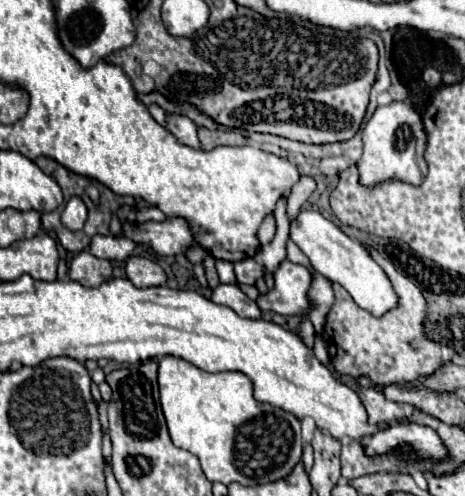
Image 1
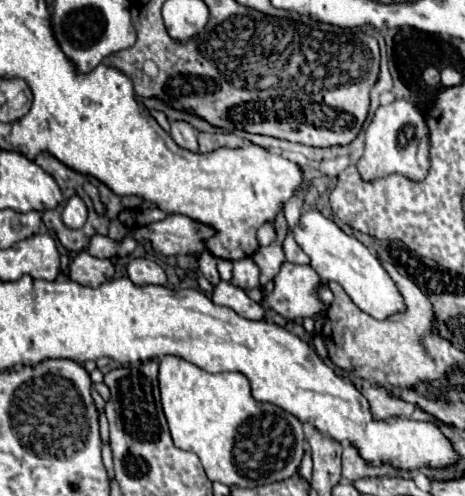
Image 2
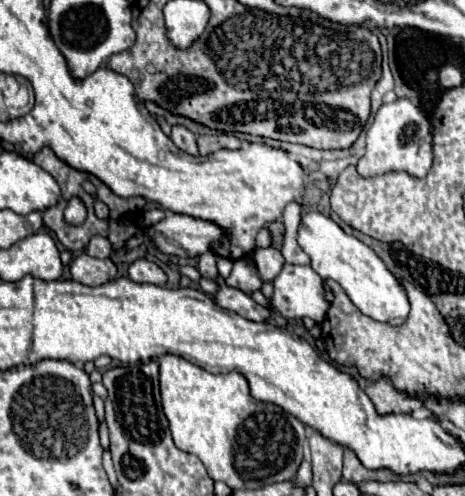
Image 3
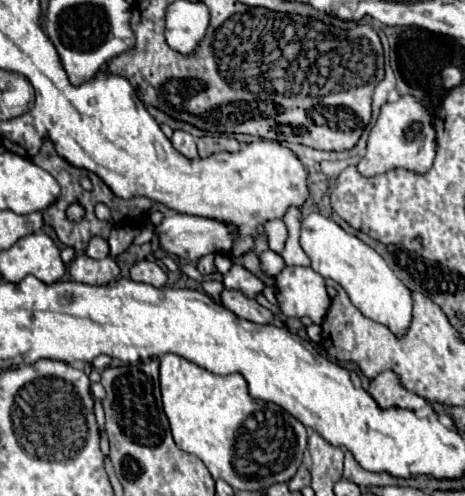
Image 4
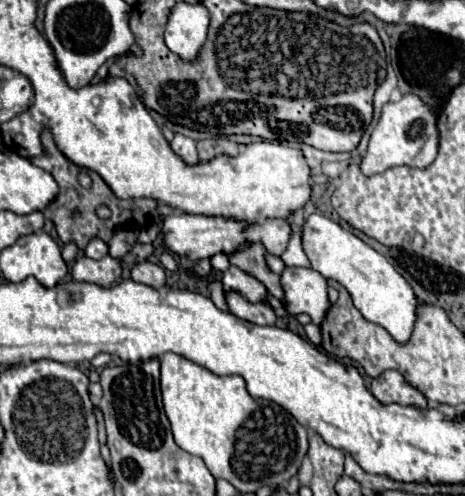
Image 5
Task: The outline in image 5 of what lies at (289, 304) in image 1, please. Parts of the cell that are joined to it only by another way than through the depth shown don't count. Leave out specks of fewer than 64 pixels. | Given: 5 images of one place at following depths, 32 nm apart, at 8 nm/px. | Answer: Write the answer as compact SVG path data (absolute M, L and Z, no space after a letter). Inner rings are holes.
M284 268L280 284L286 294L286 310L290 314L306 312L314 324L320 324L330 308L328 284L312 268Z

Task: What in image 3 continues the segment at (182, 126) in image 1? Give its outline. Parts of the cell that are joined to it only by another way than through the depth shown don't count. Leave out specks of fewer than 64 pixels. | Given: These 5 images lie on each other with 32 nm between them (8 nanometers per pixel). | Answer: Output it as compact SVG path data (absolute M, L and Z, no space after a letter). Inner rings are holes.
M172 126L172 142L176 144L176 148L180 148L182 152L188 152L190 156L196 156L198 154L198 148L196 148L196 138L190 130L186 130L184 126Z

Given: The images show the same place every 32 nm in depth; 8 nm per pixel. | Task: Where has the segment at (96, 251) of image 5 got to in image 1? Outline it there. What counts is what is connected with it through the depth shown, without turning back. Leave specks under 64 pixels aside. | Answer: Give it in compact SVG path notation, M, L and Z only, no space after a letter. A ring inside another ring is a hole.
M94 236L90 242L88 252L96 258L106 258L106 260L124 260L132 254L132 250L136 248L136 242L122 236L122 238L114 238L114 236Z

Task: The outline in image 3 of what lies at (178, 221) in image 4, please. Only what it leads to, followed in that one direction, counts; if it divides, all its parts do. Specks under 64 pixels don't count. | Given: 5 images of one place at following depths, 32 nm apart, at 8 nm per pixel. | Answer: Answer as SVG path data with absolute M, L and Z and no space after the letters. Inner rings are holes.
M166 212L166 218L152 226L148 230L150 238L156 240L156 246L164 254L174 254L178 258L198 258L204 252L212 250L212 244L228 244L228 238L224 236L224 230L218 224L212 224L208 220L176 214L176 212Z

